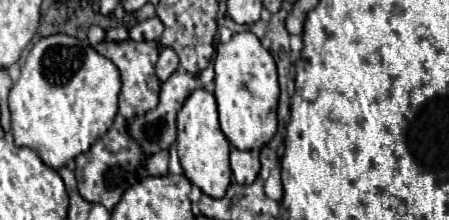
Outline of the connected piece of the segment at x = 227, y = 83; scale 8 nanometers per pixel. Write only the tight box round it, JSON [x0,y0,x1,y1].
[215,31,279,151]

